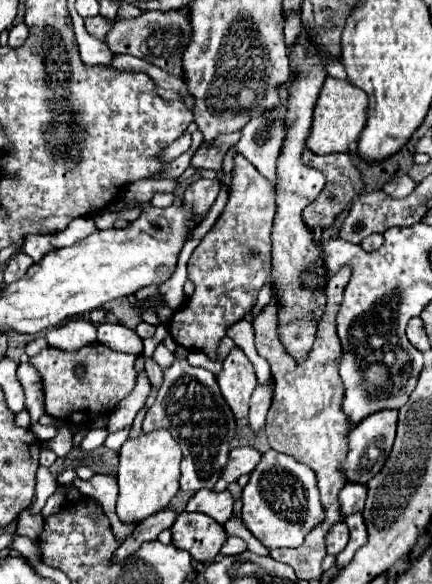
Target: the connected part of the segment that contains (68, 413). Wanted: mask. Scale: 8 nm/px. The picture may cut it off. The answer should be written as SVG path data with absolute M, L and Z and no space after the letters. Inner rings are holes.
M89 344L77 352L65 352L59 348L45 348L37 356L29 358L31 366L37 368L43 396L45 396L45 412L63 422L75 424L91 424L97 414L111 414L113 408L133 390L137 382L135 372L135 354L115 352L103 344ZM83 366L81 378L77 378L75 368Z

